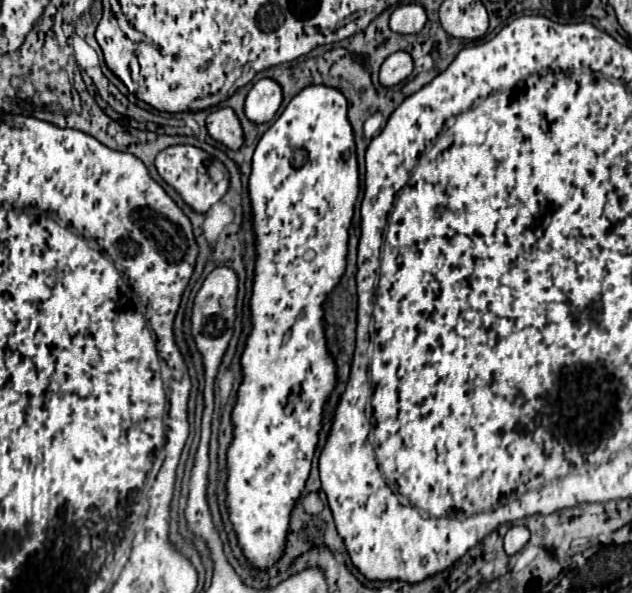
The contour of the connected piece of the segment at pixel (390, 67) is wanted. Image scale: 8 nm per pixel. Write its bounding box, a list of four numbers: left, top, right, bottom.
[380,52,412,88]

